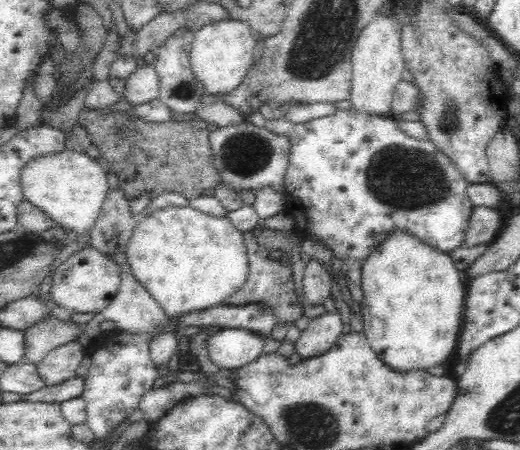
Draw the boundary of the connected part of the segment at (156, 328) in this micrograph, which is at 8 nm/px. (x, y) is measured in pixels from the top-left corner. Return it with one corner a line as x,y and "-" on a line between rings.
116,253
116,255
112,255
111,257
120,264
120,270
122,270
120,289
118,289
116,295
112,298
110,305
100,313
94,314
92,319
85,324
84,335
80,337
78,342
85,347
102,333
100,329
102,321
114,321
118,330
141,334
142,336
147,336
150,340
170,332
172,329
168,326
168,316
166,312
164,312
160,304
151,296
151,293
145,287
142,287
142,284
135,278
135,275
129,268
126,254

